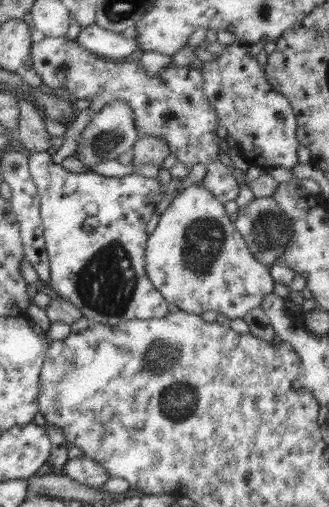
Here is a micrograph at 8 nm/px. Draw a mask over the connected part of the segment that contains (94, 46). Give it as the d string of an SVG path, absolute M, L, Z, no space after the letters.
M96 24L81 27L81 29L76 38L77 44L103 59L128 60L135 52L142 53L136 38L126 39L119 33L105 30Z

